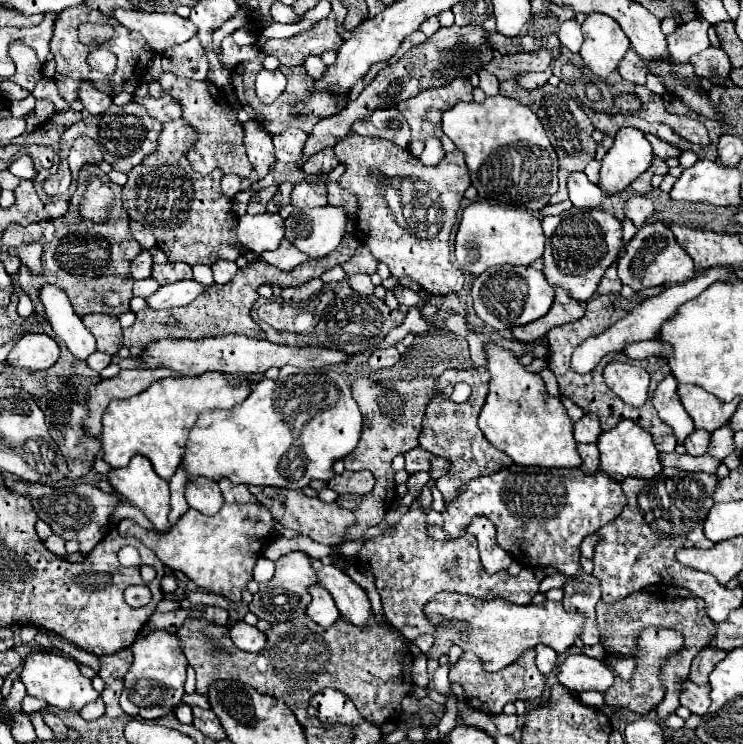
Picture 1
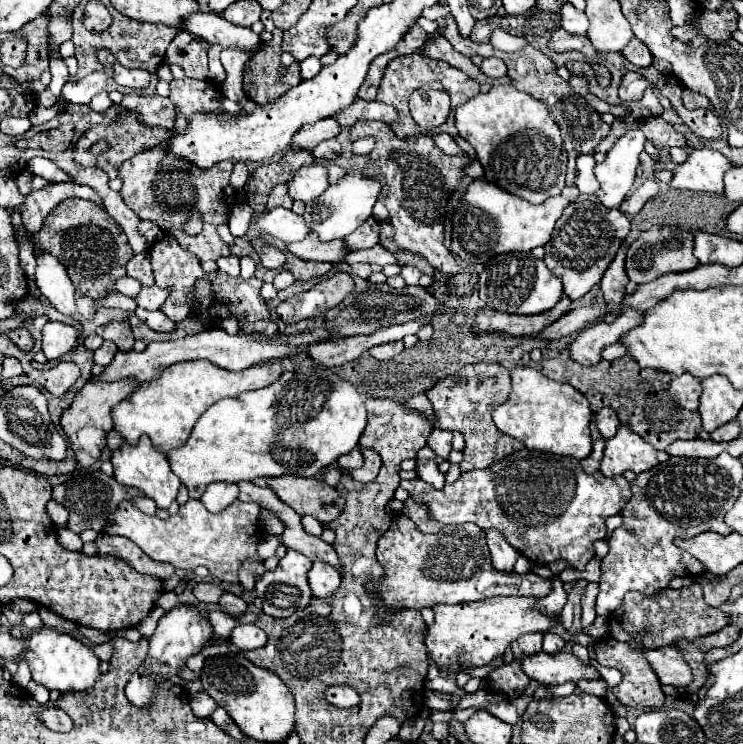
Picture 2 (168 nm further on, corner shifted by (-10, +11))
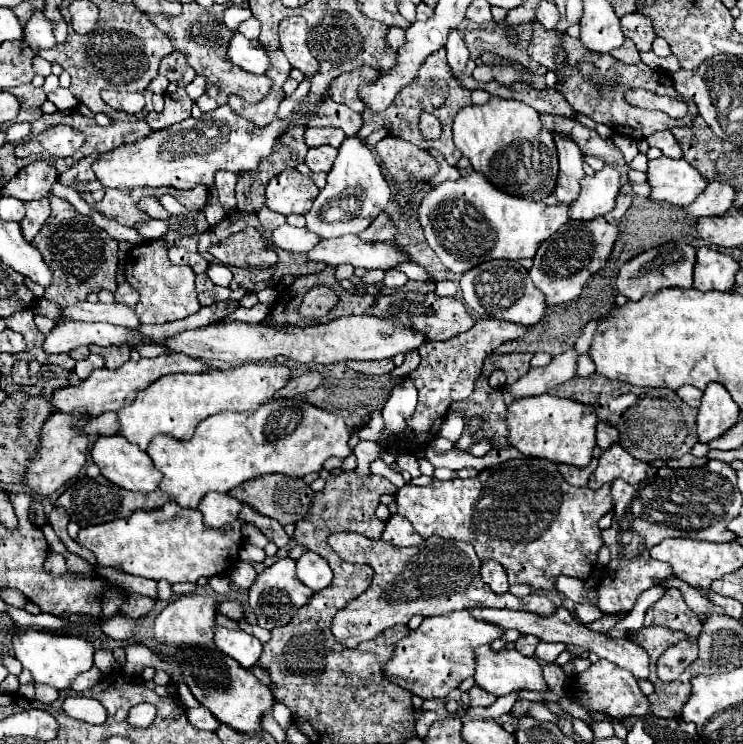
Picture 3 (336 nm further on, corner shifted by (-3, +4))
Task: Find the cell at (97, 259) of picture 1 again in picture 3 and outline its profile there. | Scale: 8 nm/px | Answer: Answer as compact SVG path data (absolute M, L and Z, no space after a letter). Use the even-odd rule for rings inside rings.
M49 196L51 202L51 216L31 242L43 256L43 260L53 270L53 282L45 290L43 298L49 302L57 302L59 306L75 304L85 300L89 292L101 292L117 290L115 272L117 272L117 240L111 240L107 232L101 228L95 228L91 218L81 216L65 198Z

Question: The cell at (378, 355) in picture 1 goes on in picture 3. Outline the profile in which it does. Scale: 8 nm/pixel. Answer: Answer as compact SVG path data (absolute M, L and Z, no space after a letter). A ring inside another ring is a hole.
M373 360L373 362L347 362L347 368L367 374L367 376L379 376L379 374L389 374L395 364L393 360Z

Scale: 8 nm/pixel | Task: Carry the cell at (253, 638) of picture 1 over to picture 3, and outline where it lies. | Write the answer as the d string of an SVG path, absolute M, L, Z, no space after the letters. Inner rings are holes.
M217 626L215 646L223 654L235 658L243 668L251 668L261 656L261 642L243 630L227 630Z

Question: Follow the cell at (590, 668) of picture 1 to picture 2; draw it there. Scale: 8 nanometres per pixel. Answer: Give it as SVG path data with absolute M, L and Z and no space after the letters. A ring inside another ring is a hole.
M544 651L538 655L528 655L522 659L522 669L526 669L526 675L530 679L536 679L544 685L560 685L566 681L578 683L582 679L588 681L600 679L600 671L596 669L594 663L586 665L574 653L568 651L560 651L554 655L548 655Z

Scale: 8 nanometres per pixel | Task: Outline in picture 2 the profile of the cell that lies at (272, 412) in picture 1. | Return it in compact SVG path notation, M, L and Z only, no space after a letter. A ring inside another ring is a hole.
M308 357L292 371L284 371L278 381L264 389L246 391L238 397L224 397L222 401L216 401L196 421L186 445L168 453L168 461L182 485L186 485L190 499L200 499L204 489L214 481L238 483L252 481L256 477L282 475L314 477L314 473L318 473L320 469L326 469L336 463L340 455L350 453L358 445L364 427L366 407L356 385L342 379L334 369L318 365Z

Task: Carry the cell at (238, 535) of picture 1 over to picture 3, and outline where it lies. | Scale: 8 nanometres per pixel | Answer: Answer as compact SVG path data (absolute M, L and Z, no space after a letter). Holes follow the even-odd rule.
M167 502L159 510L139 510L129 518L81 528L77 542L95 554L99 566L111 566L125 574L151 578L155 582L167 580L169 584L177 584L197 582L201 576L215 576L221 572L221 560L237 560L237 552L243 542L239 528L241 520L235 520L219 530L207 528L203 526L199 510Z

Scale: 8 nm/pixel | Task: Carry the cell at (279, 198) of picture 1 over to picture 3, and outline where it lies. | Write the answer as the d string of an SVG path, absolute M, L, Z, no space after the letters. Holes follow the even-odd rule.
M265 206L257 212L257 216L259 216L259 220L261 220L263 230L275 230L275 228L279 228L279 226L283 226L283 224L287 222L285 216L275 214L275 212L271 212L271 210L265 208Z

